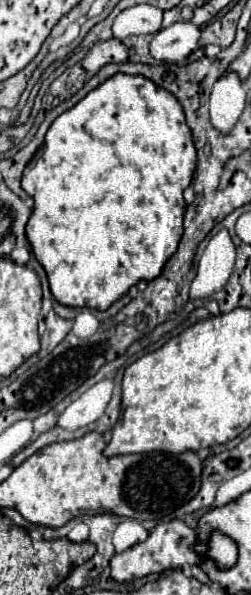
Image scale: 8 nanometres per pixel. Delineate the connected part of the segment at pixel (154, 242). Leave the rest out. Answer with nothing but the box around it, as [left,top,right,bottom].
[21,73,197,311]

